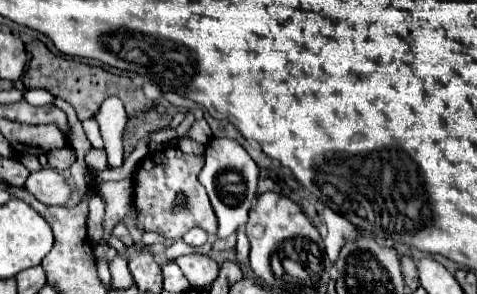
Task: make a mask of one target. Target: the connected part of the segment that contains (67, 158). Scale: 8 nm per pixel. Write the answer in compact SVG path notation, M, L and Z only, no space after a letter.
M65 145L63 149L53 149L53 151L49 151L47 153L47 163L49 163L49 167L53 167L53 169L57 169L57 171L63 171L63 169L69 169L73 163L75 163L75 151L69 147L69 145Z

